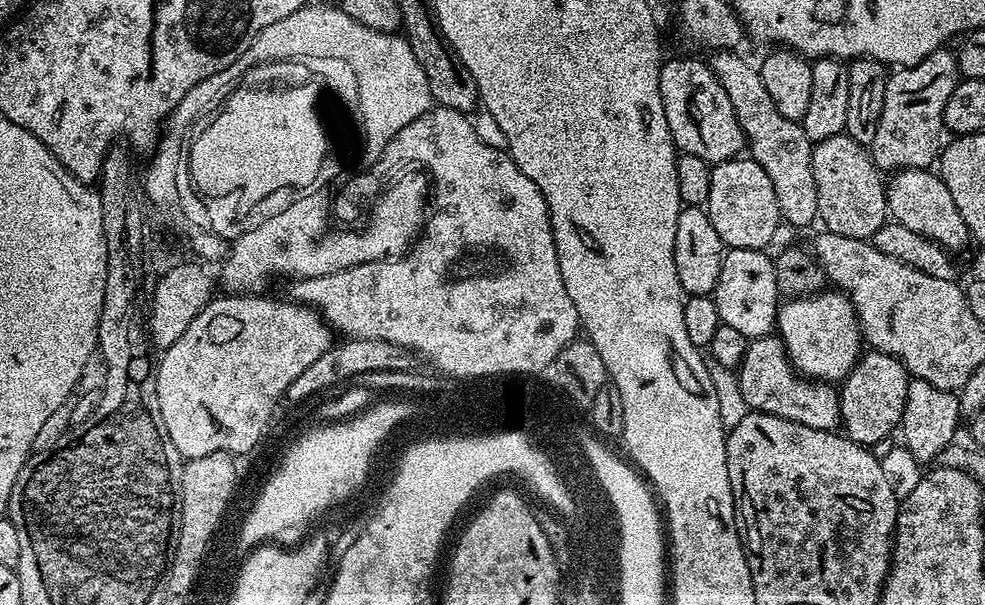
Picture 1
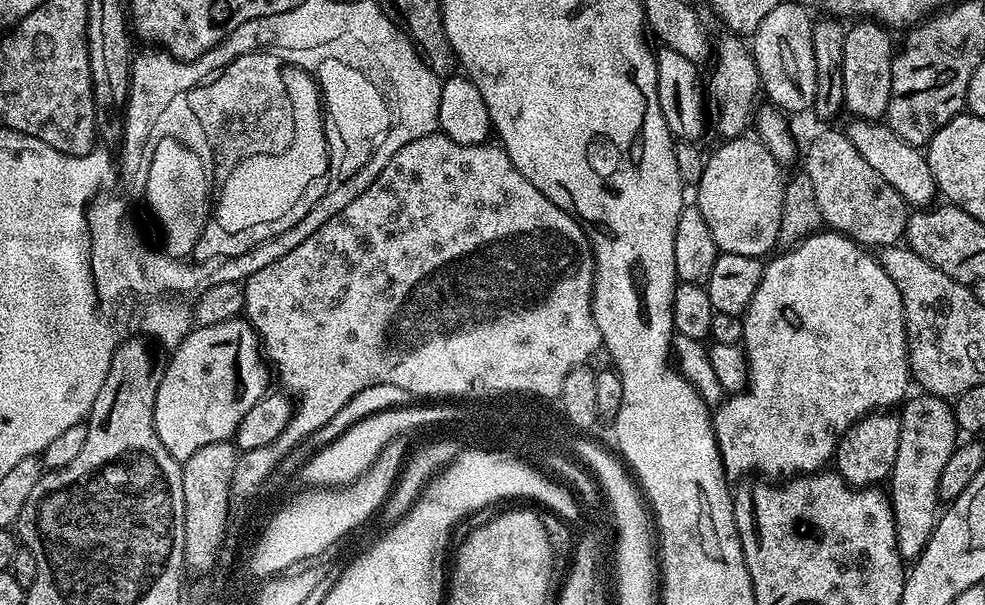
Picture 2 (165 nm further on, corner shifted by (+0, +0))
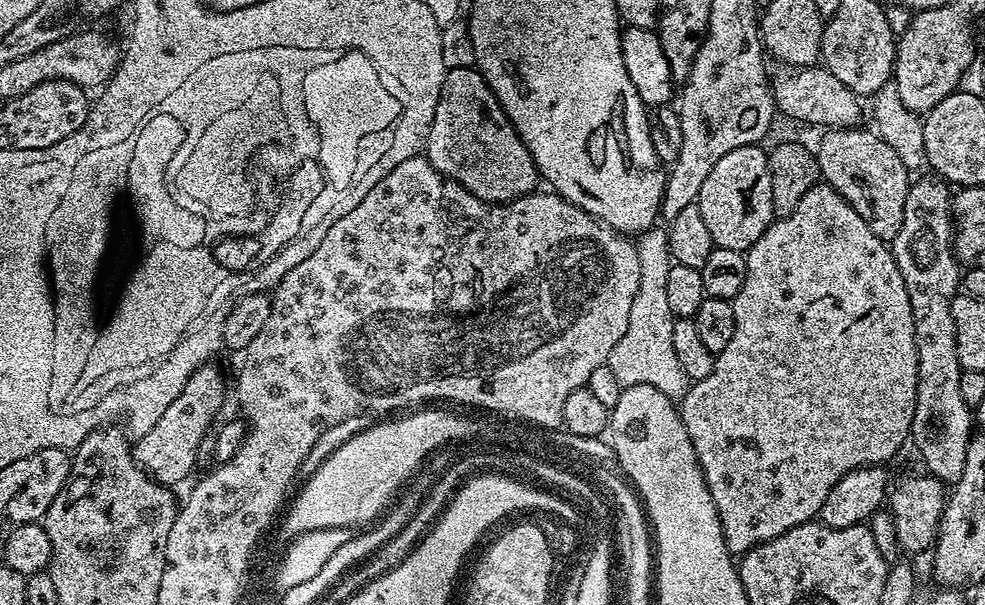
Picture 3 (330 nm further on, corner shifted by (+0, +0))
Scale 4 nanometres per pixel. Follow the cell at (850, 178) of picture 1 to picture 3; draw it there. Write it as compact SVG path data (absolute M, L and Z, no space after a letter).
M863 127L834 128L823 133L820 145L815 145L816 161L823 183L830 185L878 234L878 238L890 242L902 230L902 218L906 214L906 194L910 183L910 169L886 146L875 131L863 132Z

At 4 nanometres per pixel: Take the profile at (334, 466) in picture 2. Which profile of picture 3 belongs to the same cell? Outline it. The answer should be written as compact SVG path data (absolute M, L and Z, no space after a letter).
M401 416L404 416L401 420L388 420L385 424L373 423L326 458L317 472L306 481L302 497L296 501L287 524L284 524L284 536L320 525L355 529L357 526L371 524L392 503L410 477L420 471L429 459L427 456L435 448L451 440L460 440L463 436L465 438L471 430L469 423L452 417Z

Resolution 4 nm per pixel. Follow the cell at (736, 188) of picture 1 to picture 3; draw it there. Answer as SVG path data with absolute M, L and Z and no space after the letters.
M759 143L739 146L736 150L730 150L715 163L713 170L702 184L700 195L695 200L700 208L702 219L710 230L710 238L717 248L726 250L738 250L747 253L749 248L762 238L762 234L772 225L772 191L770 190L770 166L768 165L768 152Z

